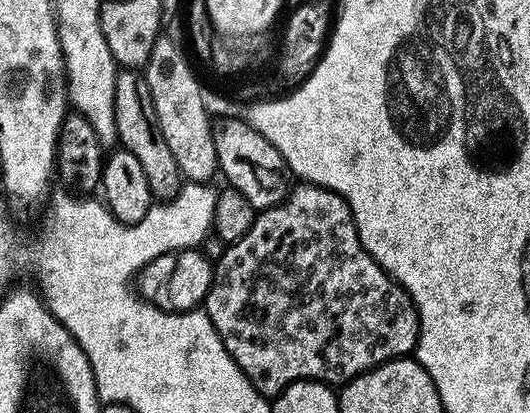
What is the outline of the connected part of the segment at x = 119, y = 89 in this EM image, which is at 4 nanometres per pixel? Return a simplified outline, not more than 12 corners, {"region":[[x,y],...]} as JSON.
{"region":[[120,70],[115,116],[152,196],[166,201],[185,180],[161,137],[149,85]]}

